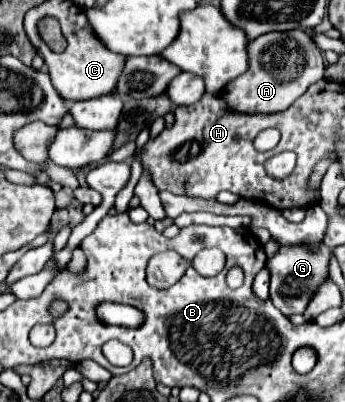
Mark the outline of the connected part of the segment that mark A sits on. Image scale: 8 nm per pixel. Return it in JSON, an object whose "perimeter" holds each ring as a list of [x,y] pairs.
{"perimeter":[[[303,30],[263,34],[247,46],[247,52],[249,52],[249,70],[223,88],[223,98],[235,112],[243,114],[281,112],[289,108],[299,96],[303,96],[311,84],[321,80],[325,72],[323,52]]]}

